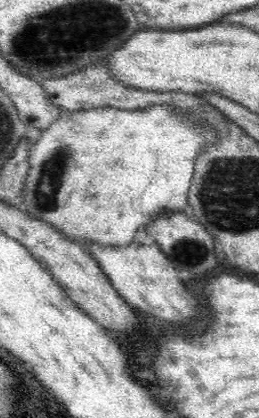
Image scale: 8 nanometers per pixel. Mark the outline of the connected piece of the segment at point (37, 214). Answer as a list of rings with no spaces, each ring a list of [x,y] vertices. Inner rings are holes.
[[[151,105],[146,110],[127,111],[114,107],[69,111],[56,119],[29,153],[29,172],[24,186],[22,209],[30,218],[44,220],[68,239],[80,244],[120,245],[134,241],[140,225],[148,226],[162,213],[183,211],[189,193],[195,161],[204,147],[218,143],[219,135],[211,126],[188,124],[170,105]]]

